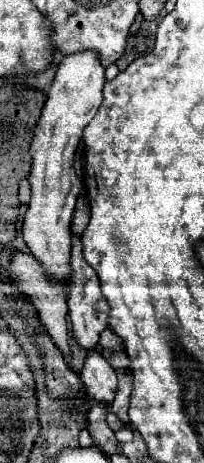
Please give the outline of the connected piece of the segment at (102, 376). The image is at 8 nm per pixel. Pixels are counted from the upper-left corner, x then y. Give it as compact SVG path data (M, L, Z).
M99 351L87 353L85 367L81 371L81 381L85 385L85 393L89 399L111 405L117 393L117 373L103 359Z

